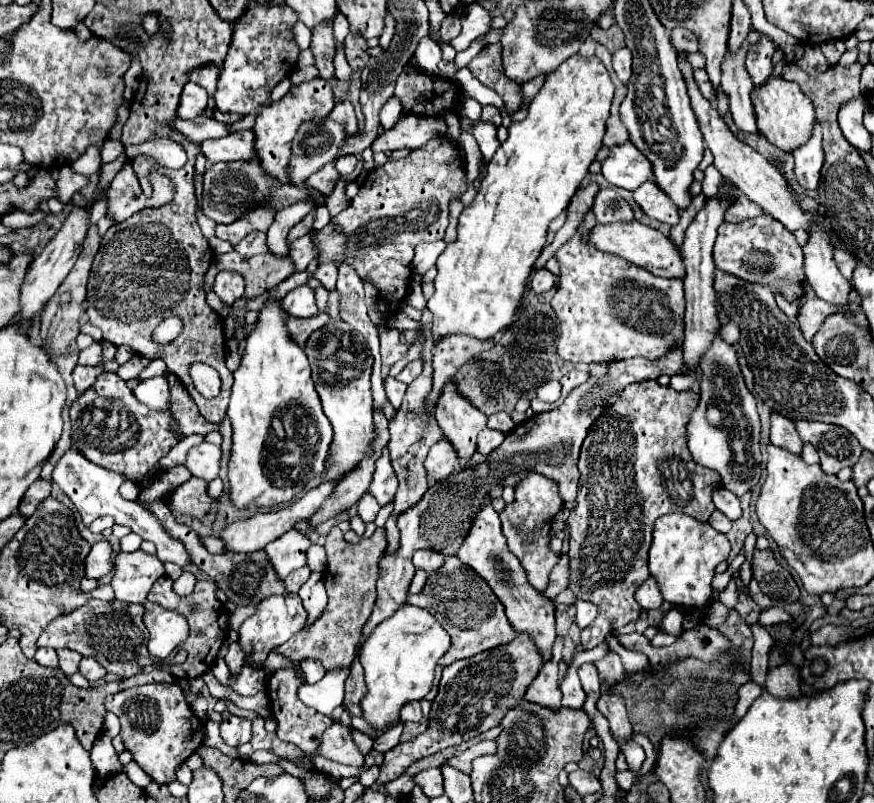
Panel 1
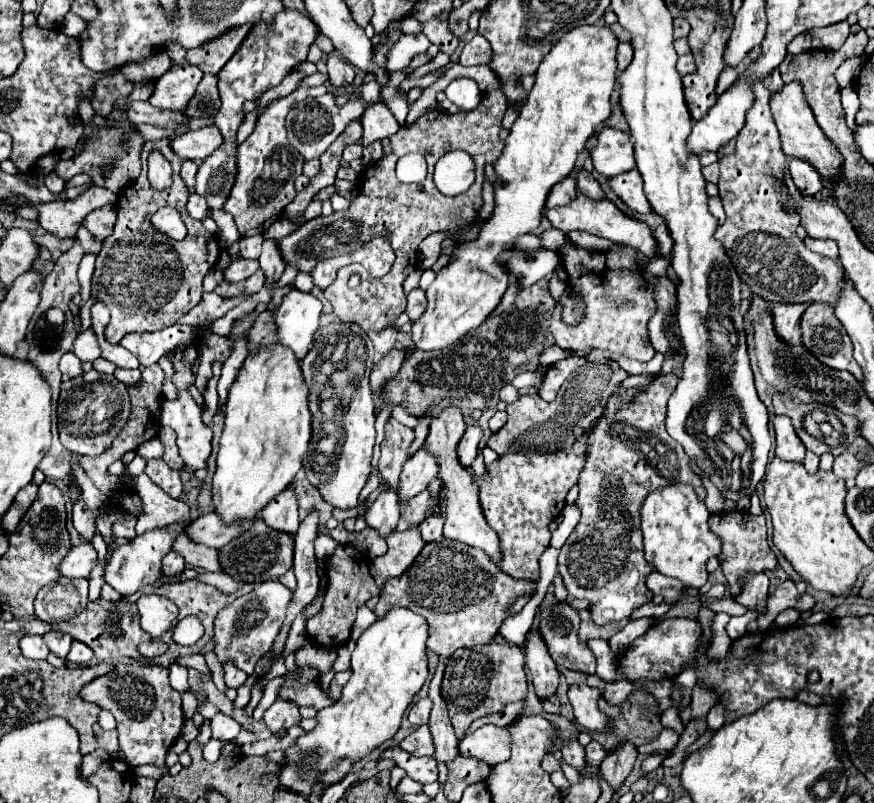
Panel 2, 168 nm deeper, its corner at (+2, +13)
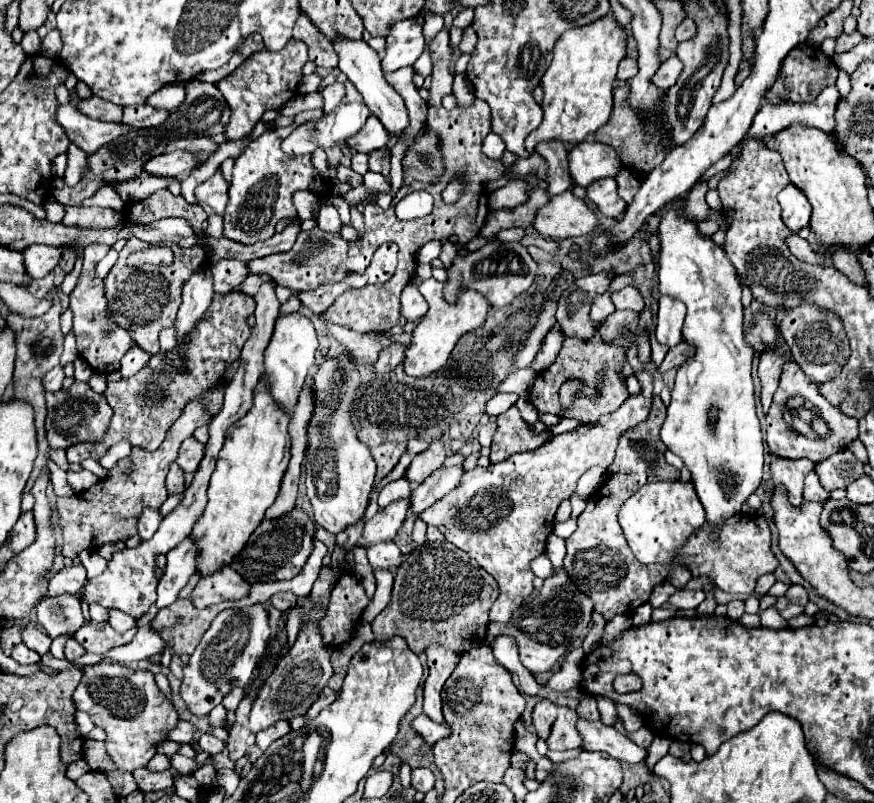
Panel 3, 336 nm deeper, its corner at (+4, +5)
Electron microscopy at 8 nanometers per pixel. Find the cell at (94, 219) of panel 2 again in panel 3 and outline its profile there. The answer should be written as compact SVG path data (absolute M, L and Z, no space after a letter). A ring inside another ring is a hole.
M94 244L94 248L84 248L84 268L80 272L78 284L70 294L70 304L68 308L72 310L74 316L74 336L76 336L76 348L80 358L94 370L94 372L114 372L120 368L120 360L122 356L132 348L132 338L130 334L118 326L112 320L112 314L108 312L108 302L104 296L104 282L100 278L96 278L96 264L106 256L110 246L104 244Z

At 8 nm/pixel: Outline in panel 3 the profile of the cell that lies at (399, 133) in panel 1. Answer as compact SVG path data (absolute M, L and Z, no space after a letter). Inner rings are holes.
M370 116L364 124L364 128L350 136L350 140L346 140L346 146L354 148L356 152L374 152L374 150L380 150L386 146L390 134L386 132L386 128L382 128L382 122L376 118L376 116Z

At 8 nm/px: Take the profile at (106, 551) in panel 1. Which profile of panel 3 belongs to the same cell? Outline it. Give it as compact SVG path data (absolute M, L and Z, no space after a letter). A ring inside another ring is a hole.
M66 566L48 582L48 596L60 594L78 594L80 588L86 584L86 570L84 566Z

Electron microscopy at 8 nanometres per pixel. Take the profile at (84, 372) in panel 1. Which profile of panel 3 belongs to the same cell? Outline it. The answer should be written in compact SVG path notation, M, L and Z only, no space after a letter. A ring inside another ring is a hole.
M56 366L54 370L50 370L44 378L42 378L42 386L44 390L48 392L58 392L62 388L62 382L64 382L64 370L60 366Z

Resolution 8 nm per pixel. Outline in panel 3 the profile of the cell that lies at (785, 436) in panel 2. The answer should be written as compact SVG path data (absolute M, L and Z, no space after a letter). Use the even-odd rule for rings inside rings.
M772 458L770 472L774 486L784 486L788 494L788 502L794 508L800 508L803 501L804 478L814 468L810 460L788 460L786 458Z

